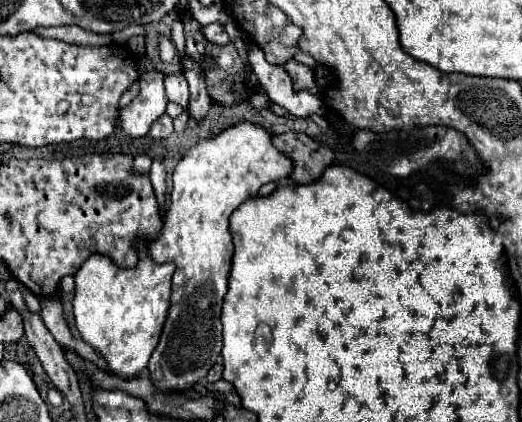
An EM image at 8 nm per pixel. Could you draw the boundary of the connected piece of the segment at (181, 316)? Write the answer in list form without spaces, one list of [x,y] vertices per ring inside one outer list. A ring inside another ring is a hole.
[[[250,122],[236,124],[210,140],[202,140],[178,162],[172,174],[172,194],[170,204],[164,210],[162,230],[154,242],[148,246],[148,254],[154,262],[174,262],[176,276],[172,280],[172,296],[170,296],[170,310],[164,322],[164,330],[156,350],[152,352],[148,370],[152,384],[162,392],[190,392],[194,384],[198,384],[208,370],[218,362],[222,350],[222,324],[220,324],[220,308],[222,298],[228,290],[228,274],[232,262],[232,238],[228,232],[228,218],[230,214],[246,200],[254,198],[258,190],[282,178],[288,178],[292,172],[292,160],[280,154],[272,142],[270,134]]]

